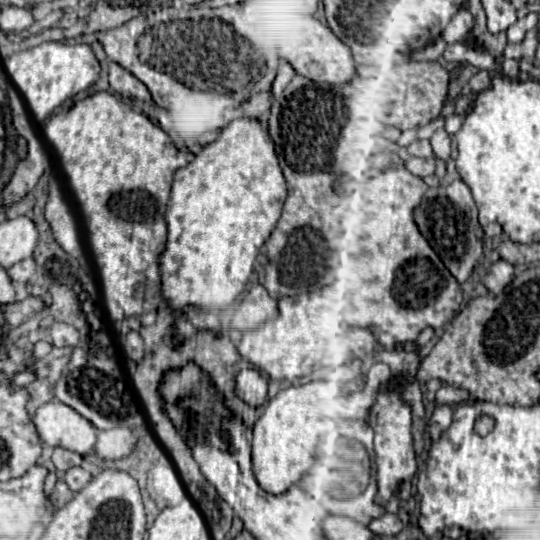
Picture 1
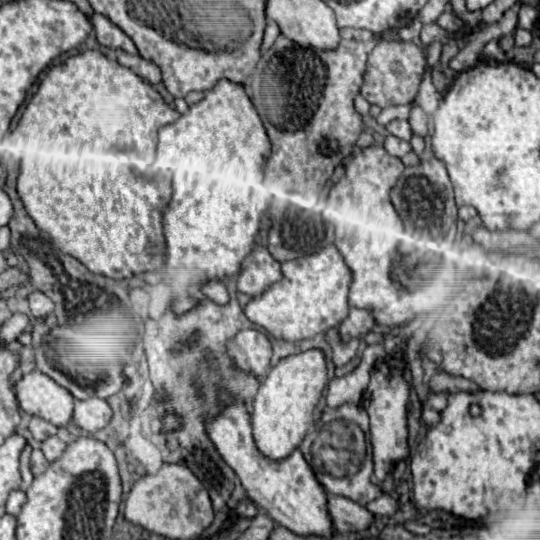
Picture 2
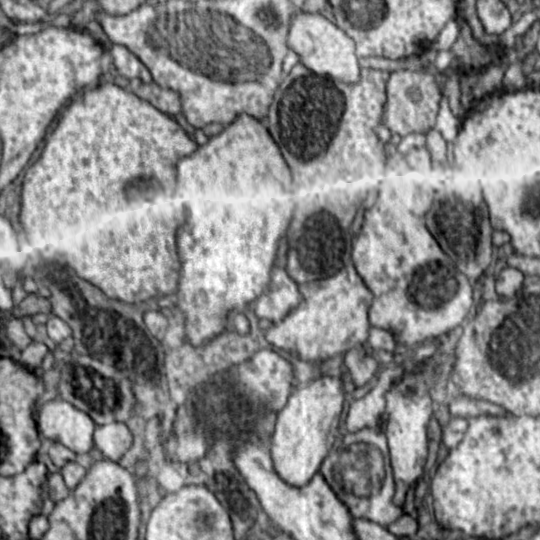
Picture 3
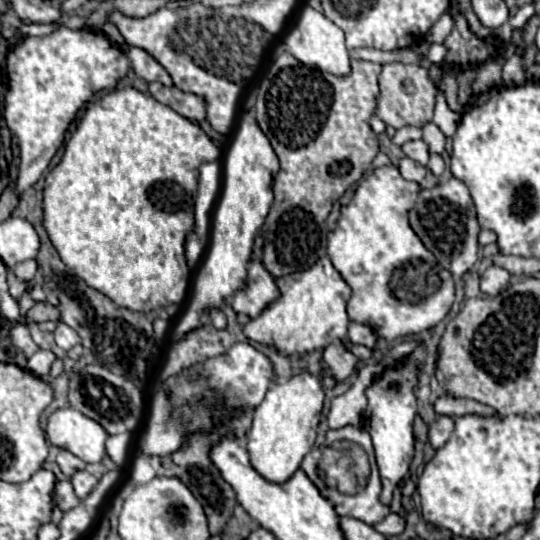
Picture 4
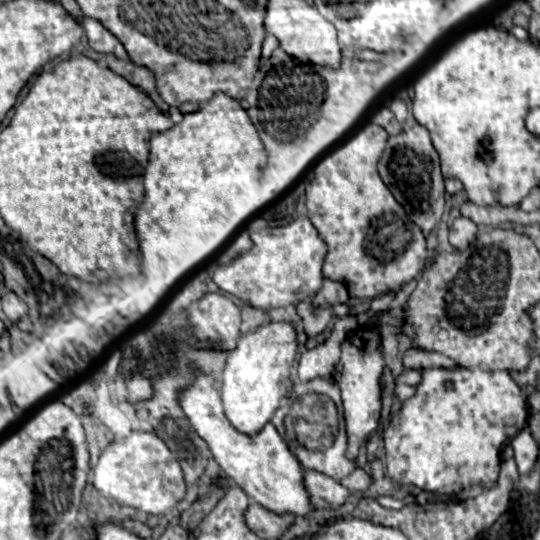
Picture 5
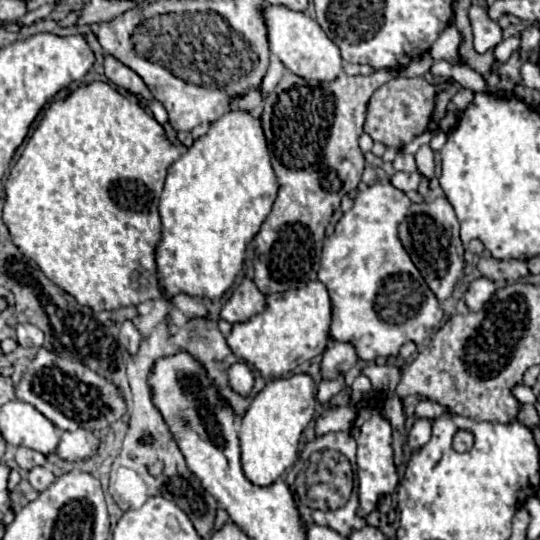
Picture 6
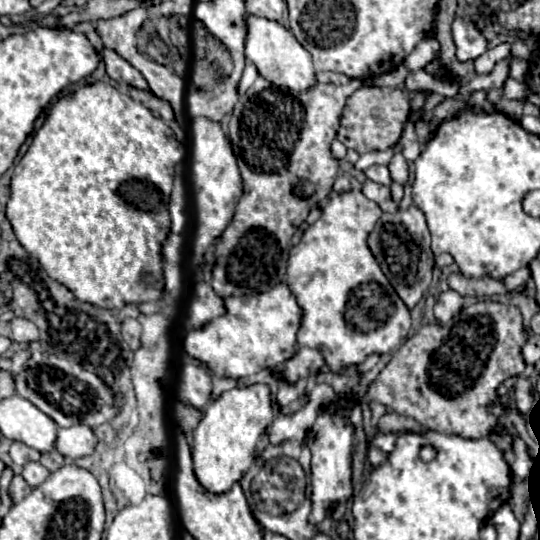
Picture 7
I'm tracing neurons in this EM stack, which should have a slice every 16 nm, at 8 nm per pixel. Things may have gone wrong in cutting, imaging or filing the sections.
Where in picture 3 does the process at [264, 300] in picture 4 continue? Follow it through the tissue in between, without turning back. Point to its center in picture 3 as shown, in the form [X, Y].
[284, 294]

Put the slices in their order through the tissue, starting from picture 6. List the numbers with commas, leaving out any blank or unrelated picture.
6, 1, 7, 2, 5, 3, 4

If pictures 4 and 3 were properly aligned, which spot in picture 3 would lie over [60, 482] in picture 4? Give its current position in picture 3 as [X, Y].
[51, 474]

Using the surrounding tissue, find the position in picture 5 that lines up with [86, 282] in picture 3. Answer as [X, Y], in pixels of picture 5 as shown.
[40, 256]

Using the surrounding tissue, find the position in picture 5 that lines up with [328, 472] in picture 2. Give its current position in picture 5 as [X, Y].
[301, 446]

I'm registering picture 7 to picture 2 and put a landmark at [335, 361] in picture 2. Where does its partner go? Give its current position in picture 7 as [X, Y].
[280, 398]

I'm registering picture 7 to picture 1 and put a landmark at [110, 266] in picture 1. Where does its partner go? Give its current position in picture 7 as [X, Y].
[117, 252]

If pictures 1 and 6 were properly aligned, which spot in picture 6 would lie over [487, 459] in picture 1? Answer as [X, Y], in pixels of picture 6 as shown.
[465, 475]

